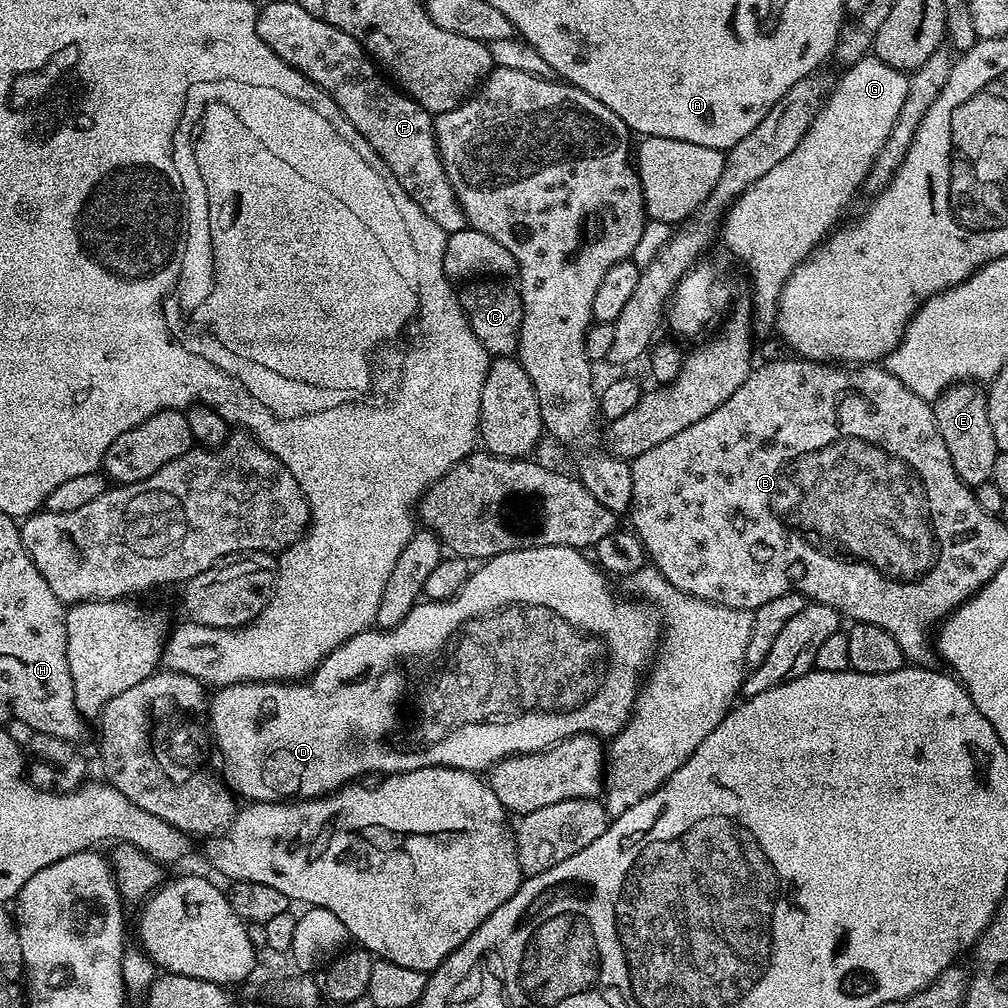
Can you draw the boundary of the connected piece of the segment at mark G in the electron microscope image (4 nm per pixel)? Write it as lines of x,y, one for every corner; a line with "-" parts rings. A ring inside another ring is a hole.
869,54
858,62
847,65
843,69
844,77
835,81
829,91
820,113
812,120
812,124
802,134
802,142
778,162
767,174
762,174
754,186
746,189
732,204
722,217
722,240
724,244
740,260
748,263
748,272
752,275
752,300
750,315
752,317
753,335
766,338
775,331
777,318
777,302
782,294
782,286
790,274
803,260
812,255
819,244
837,227
836,219
840,216
844,204
848,204
864,186
870,166
874,166
874,158
890,138
890,130
894,130
894,122
906,102
908,76
900,69
882,62
875,54

